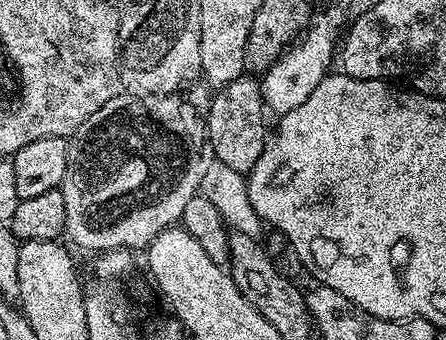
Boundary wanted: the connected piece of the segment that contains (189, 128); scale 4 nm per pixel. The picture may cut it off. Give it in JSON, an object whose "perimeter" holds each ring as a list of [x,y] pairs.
{"perimeter":[[[121,93],[115,95],[98,113],[94,113],[81,125],[78,130],[70,136],[68,144],[68,164],[66,165],[66,177],[60,184],[58,190],[62,197],[66,197],[66,225],[64,230],[67,238],[72,238],[80,247],[85,247],[88,251],[103,253],[117,249],[140,249],[147,248],[148,244],[158,237],[158,233],[168,230],[169,227],[177,226],[180,223],[182,213],[186,209],[186,201],[194,197],[202,185],[202,176],[206,174],[206,169],[214,162],[212,146],[208,140],[205,120],[187,103],[186,100],[180,99],[179,94],[175,95],[138,95],[135,93]]]}

